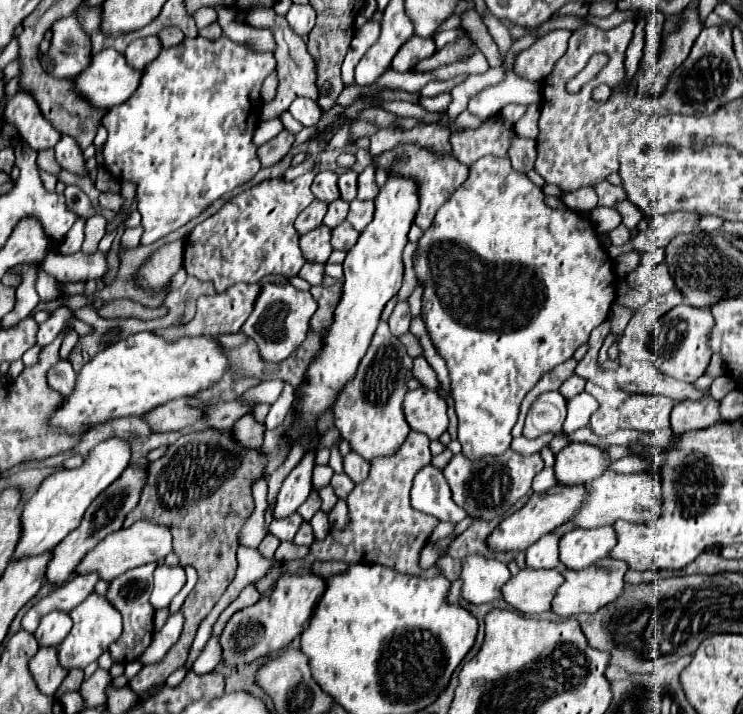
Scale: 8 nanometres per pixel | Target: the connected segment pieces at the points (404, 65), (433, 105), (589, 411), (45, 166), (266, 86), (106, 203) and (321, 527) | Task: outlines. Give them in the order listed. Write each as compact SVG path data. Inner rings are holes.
M411 37L403 47L401 51L393 57L393 63L391 67L399 73L407 73L407 71L413 71L415 65L423 59L427 59L429 55L435 53L435 41L429 37L429 39L423 39L423 37Z
M443 93L443 95L437 95L437 97L421 97L419 101L427 111L437 111L437 113L445 113L449 103L451 103L451 95L449 93Z
M585 391L579 397L573 397L571 401L567 401L567 419L563 423L563 431L573 433L581 427L587 427L589 417L597 411L597 407L599 403Z
M53 149L39 151L37 165L39 165L39 169L43 169L43 171L47 171L47 173L53 173L53 175L57 175L57 173L61 171L61 167L59 167L57 161L55 161L55 151L53 151Z
M271 73L265 81L263 81L263 87L261 87L261 97L265 103L269 103L273 97L275 97L275 91L277 91L277 75Z
M101 193L99 201L101 201L103 209L111 209L111 211L121 211L123 209L121 193Z
M321 509L317 512L317 514L313 516L310 523L313 528L315 540L324 539L330 531L328 515L323 514L323 511Z

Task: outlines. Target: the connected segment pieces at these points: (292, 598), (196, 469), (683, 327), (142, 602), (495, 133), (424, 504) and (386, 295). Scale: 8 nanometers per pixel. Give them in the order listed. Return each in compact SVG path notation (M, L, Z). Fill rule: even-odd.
M313 573L281 575L271 597L237 611L225 625L219 643L223 647L223 661L231 667L241 667L259 657L267 657L287 647L297 635L303 633L303 623L311 619L319 599L325 593L325 579Z
M217 429L183 435L167 447L161 459L149 463L149 493L141 493L139 507L127 515L123 527L139 519L169 527L173 551L179 555L183 567L195 567L199 581L183 603L181 613L185 615L185 627L179 641L169 649L163 661L145 665L129 681L129 687L137 695L153 685L165 683L175 669L185 665L199 623L209 615L231 583L237 569L237 535L253 511L251 485L263 477L265 465L267 455L261 449L245 449L233 441L231 431Z
M687 303L677 305L669 313L665 313L657 323L655 331L651 333L651 341L645 349L645 359L649 359L657 371L685 381L685 383L695 383L709 367L711 361L711 349L709 349L709 333L713 329L713 315L709 309L697 309ZM687 351L687 353L685 353ZM689 355L689 377L677 377L679 373L687 371L687 357Z
M147 563L135 569L129 569L127 573L119 575L109 583L107 589L107 599L109 603L123 615L123 635L109 647L109 653L113 661L117 663L131 663L141 657L141 653L149 647L151 637L153 637L153 613L155 609L149 603L149 595L153 591L153 571L157 563Z
M495 115L481 129L475 131L465 129L461 133L453 133L451 147L457 161L469 167L485 155L507 157L511 137L513 137L513 127L505 127L501 115Z
M427 465L417 473L411 489L411 505L425 515L437 517L439 521L449 521L453 525L465 519L465 509L453 503L443 473L433 465Z
M389 175L387 183L381 187L381 193L375 199L375 217L369 227L361 233L357 245L347 253L343 269L343 295L335 309L333 325L327 329L323 337L323 349L319 351L319 359L307 371L305 383L299 387L297 399L301 401L297 407L299 429L293 429L291 435L295 441L303 437L307 427L317 423L317 417L333 407L341 387L353 379L361 357L365 355L371 337L377 329L381 311L385 303L399 291L403 281L403 249L407 245L407 233L413 225L413 217L419 205L419 185L415 179Z

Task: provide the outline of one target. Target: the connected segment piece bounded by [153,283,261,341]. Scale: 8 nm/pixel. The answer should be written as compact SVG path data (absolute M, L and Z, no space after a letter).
M257 283L257 285L233 285L225 293L219 293L219 295L213 295L213 297L199 297L197 315L191 323L187 323L185 327L157 329L153 333L157 333L159 337L165 337L165 341L177 341L185 335L211 335L211 337L215 337L215 335L221 335L221 333L239 333L245 319L251 315L259 293L261 293L261 285Z

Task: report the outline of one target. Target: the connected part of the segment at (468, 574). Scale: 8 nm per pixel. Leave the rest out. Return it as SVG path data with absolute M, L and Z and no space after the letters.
M479 553L465 555L461 559L461 597L473 605L489 603L501 597L501 587L509 581L511 573L505 563L497 559L485 559Z

